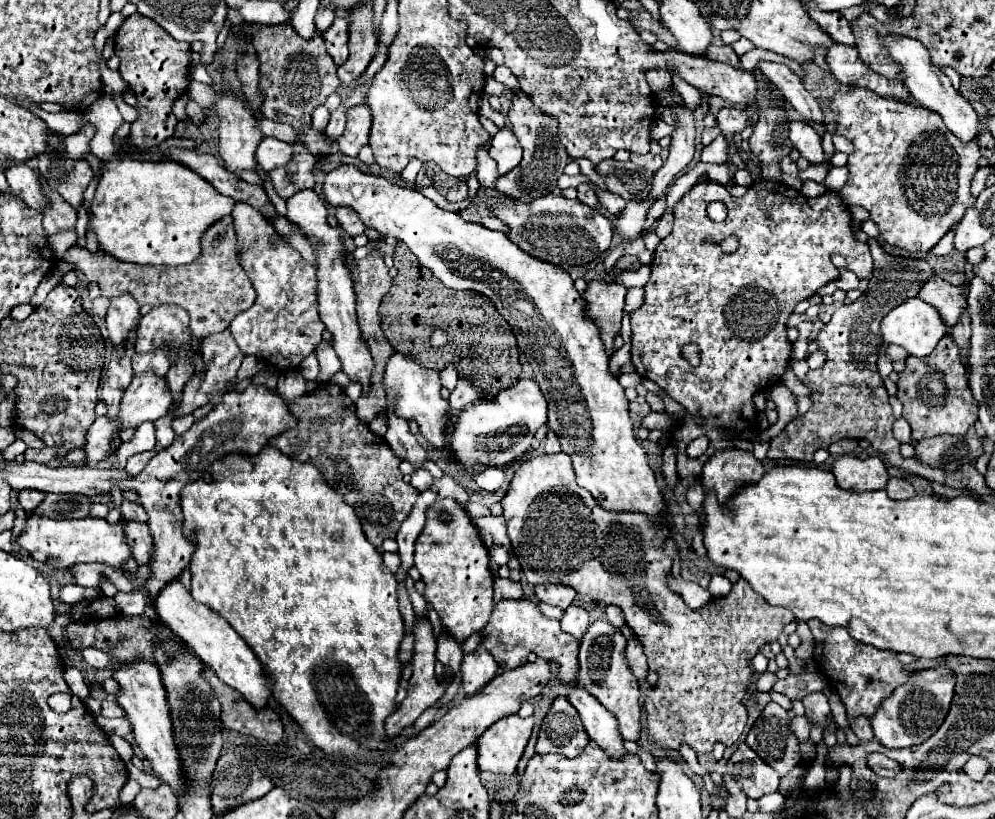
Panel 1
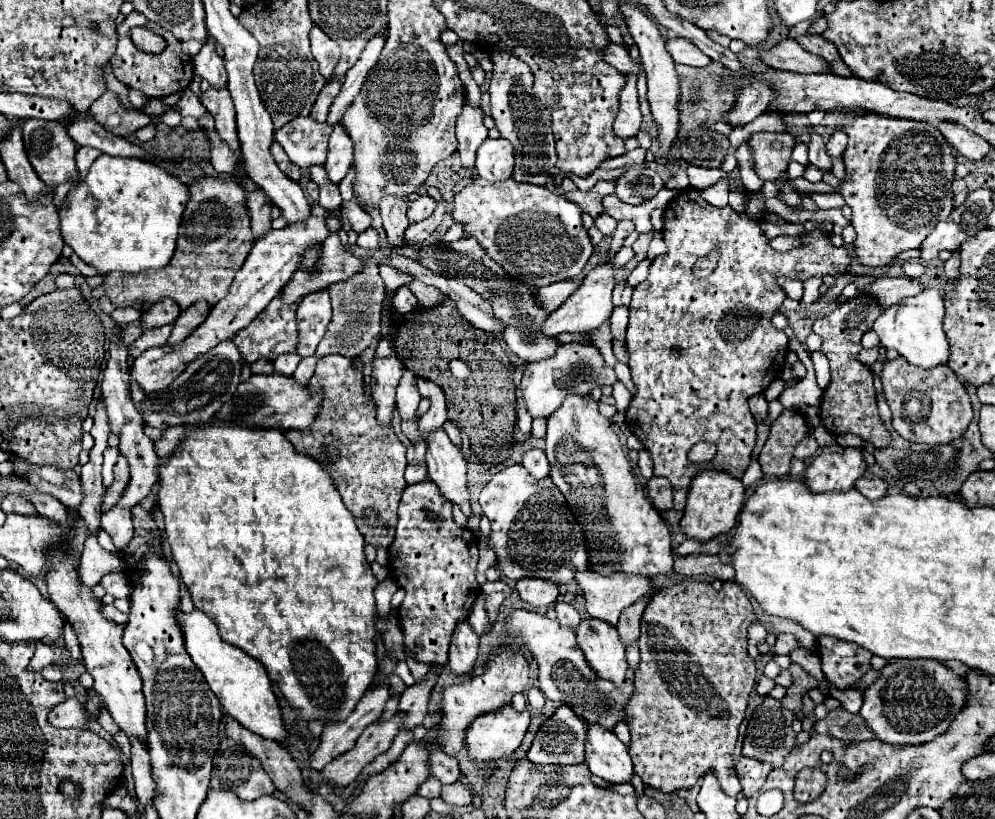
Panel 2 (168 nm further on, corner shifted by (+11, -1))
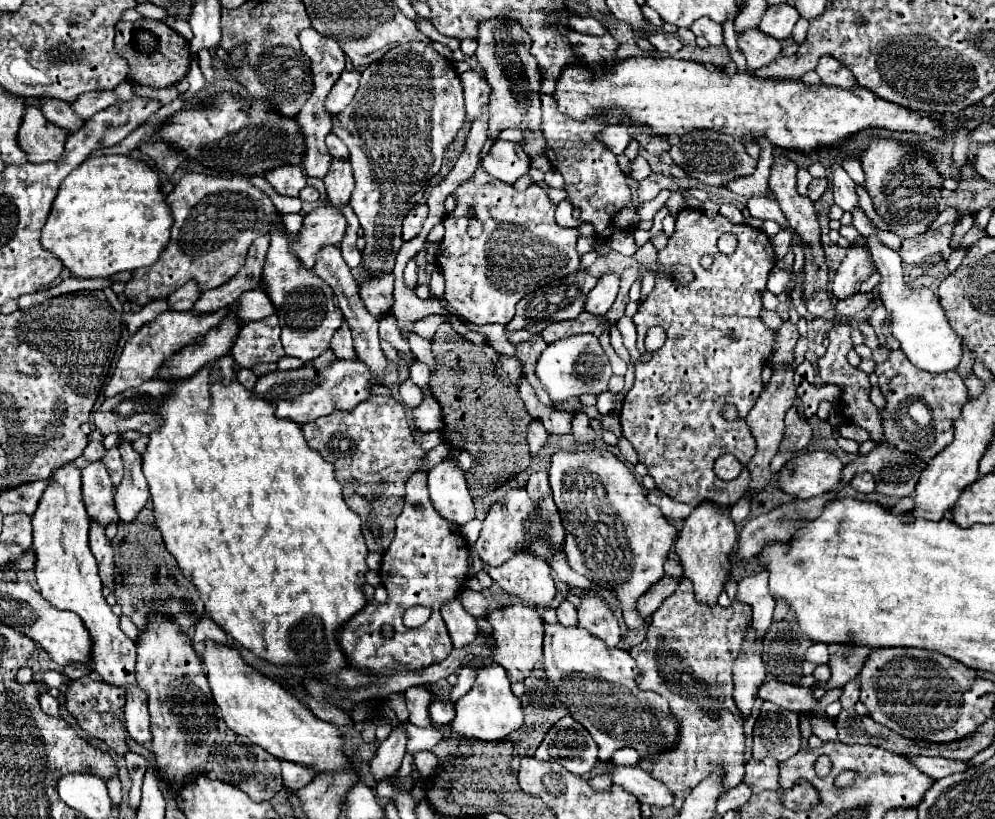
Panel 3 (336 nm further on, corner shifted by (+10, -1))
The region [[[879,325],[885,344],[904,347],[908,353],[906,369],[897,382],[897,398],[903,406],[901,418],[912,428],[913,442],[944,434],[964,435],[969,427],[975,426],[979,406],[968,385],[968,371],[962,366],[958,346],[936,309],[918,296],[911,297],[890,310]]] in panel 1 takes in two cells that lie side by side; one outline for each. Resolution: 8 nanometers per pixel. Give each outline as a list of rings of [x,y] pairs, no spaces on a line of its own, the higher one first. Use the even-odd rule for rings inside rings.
[[[918,296],[906,299],[904,303],[889,311],[880,322],[880,333],[885,344],[894,344],[906,349],[908,356],[926,357],[931,355],[938,341],[948,332],[936,309]]]
[[[949,332],[941,337],[931,355],[926,357],[908,356],[904,371],[899,374],[897,382],[897,398],[903,406],[901,418],[906,419],[912,428],[913,442],[923,441],[944,434],[964,435],[968,428],[975,426],[979,420],[979,406],[974,400],[970,386],[968,385],[967,369],[962,366],[962,355],[958,346],[954,343]]]

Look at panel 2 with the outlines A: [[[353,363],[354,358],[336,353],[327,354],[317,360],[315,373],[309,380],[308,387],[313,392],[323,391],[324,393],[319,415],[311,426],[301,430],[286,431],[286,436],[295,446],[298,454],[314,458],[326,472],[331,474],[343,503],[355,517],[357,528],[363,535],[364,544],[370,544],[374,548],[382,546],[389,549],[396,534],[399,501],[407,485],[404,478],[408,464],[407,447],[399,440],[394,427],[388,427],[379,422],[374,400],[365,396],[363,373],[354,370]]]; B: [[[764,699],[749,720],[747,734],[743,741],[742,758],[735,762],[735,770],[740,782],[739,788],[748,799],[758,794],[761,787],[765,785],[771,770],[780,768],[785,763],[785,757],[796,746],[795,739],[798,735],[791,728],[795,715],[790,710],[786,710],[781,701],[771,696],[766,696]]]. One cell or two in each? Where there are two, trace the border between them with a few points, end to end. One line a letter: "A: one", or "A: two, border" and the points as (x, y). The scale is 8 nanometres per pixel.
A: one
B: two, border (742, 756), (759, 759), (768, 763), (773, 768)

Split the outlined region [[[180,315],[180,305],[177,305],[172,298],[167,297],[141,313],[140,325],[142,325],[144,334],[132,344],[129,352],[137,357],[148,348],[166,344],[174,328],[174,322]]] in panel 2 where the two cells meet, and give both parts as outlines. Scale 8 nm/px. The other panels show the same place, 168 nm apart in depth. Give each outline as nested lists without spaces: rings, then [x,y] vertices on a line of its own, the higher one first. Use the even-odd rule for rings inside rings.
[[[165,297],[150,307],[149,310],[141,313],[140,325],[144,331],[158,329],[176,322],[180,315],[180,305],[177,305],[177,302],[172,298]]]
[[[174,323],[165,325],[158,329],[144,331],[144,334],[132,344],[129,352],[133,353],[134,357],[137,357],[138,354],[145,352],[148,348],[163,346],[167,343],[167,339],[169,339],[173,328]]]

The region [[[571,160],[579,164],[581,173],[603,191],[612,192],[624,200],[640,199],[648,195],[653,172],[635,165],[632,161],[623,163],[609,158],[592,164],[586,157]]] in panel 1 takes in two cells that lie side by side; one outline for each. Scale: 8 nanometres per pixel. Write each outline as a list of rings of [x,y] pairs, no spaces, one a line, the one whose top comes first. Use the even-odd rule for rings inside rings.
[[[579,157],[579,158],[572,158],[572,161],[575,161],[579,164],[581,173],[587,176],[593,183],[597,184],[598,188],[602,189],[603,191],[607,190],[606,183],[604,183],[604,179],[594,171],[594,164],[591,163],[590,159],[586,159],[586,157]]]
[[[614,158],[604,159],[593,166],[594,171],[604,179],[608,192],[624,200],[640,199],[648,195],[653,177],[649,169],[643,169],[632,161],[623,163]]]

